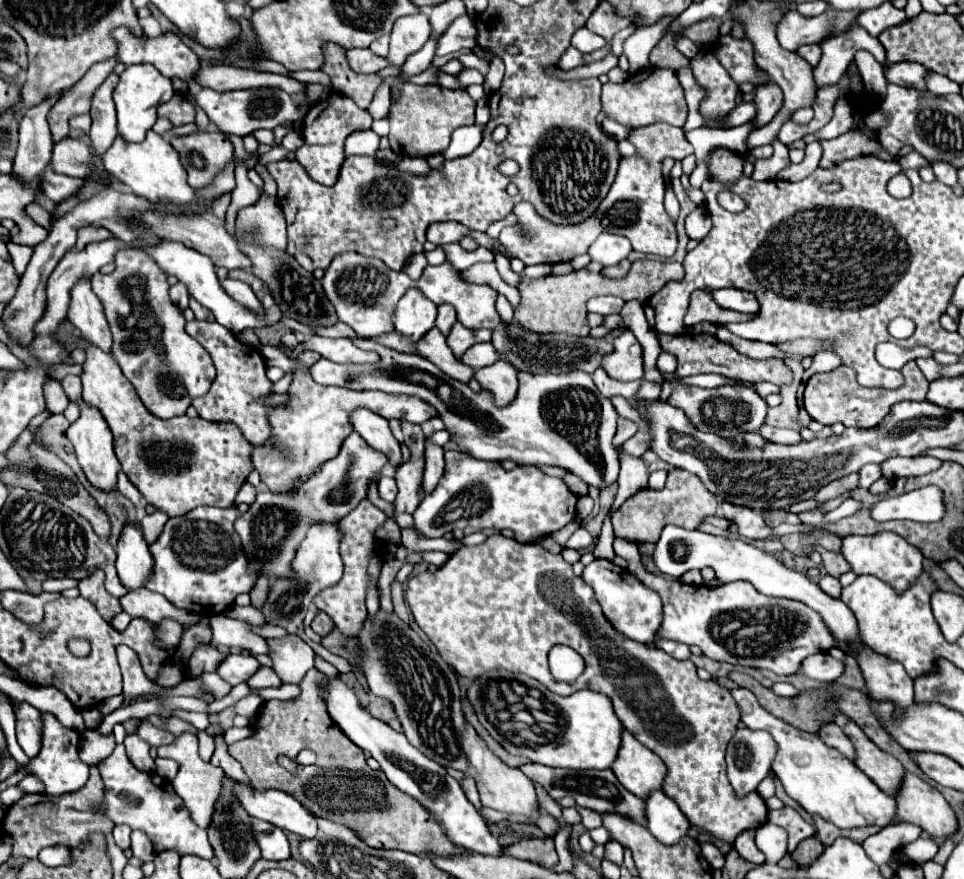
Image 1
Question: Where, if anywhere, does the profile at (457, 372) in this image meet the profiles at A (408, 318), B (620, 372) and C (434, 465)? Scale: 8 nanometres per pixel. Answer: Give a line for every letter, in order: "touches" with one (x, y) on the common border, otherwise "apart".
A: touches (424, 334)
B: apart
C: apart

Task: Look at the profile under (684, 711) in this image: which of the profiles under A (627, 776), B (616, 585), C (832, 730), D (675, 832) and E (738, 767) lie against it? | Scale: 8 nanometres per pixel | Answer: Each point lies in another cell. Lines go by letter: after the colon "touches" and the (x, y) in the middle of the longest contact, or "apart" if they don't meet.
A: touches (650, 751)
B: touches (607, 618)
C: apart
D: touches (678, 807)
E: touches (726, 770)

